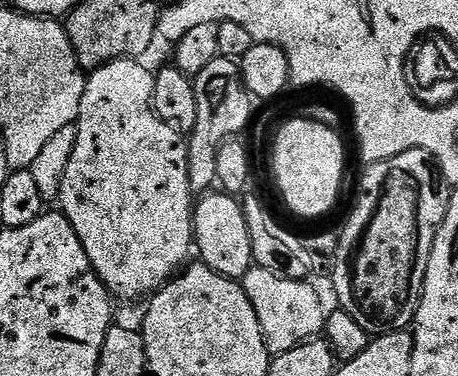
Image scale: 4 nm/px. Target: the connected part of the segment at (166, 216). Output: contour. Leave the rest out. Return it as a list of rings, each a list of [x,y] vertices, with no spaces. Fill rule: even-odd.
[[[135,57],[114,59],[87,75],[77,120],[77,145],[73,157],[69,157],[69,169],[65,169],[57,200],[100,281],[116,300],[154,295],[184,270],[193,255],[193,192],[189,181],[187,139],[161,121],[155,112],[151,104],[155,76],[152,68],[139,62],[143,61]]]

